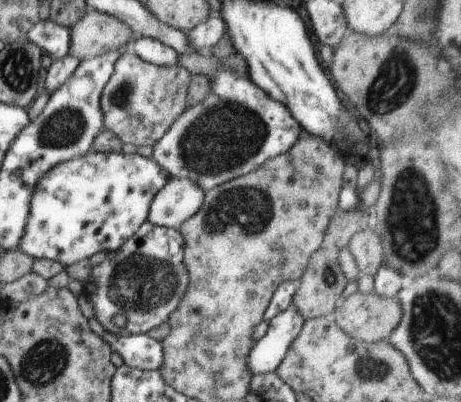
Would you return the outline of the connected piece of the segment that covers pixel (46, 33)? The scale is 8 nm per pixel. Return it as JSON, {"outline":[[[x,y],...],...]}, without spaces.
{"outline":[[[44,19],[26,33],[25,39],[38,45],[44,54],[56,61],[56,59],[62,59],[70,51],[70,30],[70,26]]]}

